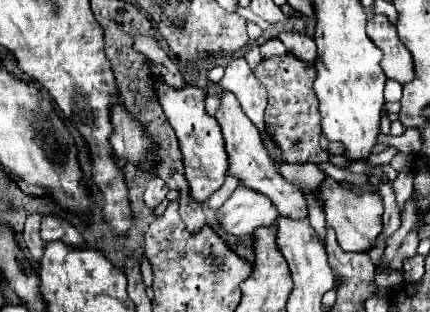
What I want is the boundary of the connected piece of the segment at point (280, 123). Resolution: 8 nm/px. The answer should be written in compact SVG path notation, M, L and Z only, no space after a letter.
M284 53L280 57L264 59L254 71L254 75L260 79L260 83L266 87L270 95L268 107L266 107L266 133L284 151L284 159L288 163L328 161L328 153L320 147L318 99L312 89L312 83L316 79L314 65L294 57L292 53Z

